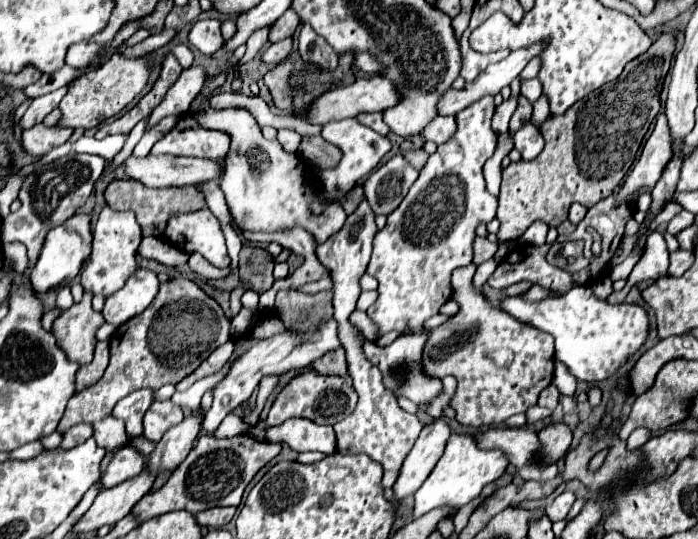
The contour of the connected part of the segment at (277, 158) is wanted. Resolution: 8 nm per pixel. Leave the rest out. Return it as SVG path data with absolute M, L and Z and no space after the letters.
M220 71L208 79L202 87L200 97L202 105L198 109L190 109L200 127L224 131L230 135L230 151L226 155L226 173L220 181L220 187L226 195L228 209L236 227L246 231L278 231L290 227L304 227L310 231L318 243L330 239L330 235L338 233L346 221L346 213L342 205L328 205L322 215L310 213L310 201L316 195L316 183L308 179L306 167L300 157L294 153L286 153L278 141L268 141L260 133L260 125L254 115L244 107L230 107L216 111L210 107L210 99L216 91L226 83L228 73Z

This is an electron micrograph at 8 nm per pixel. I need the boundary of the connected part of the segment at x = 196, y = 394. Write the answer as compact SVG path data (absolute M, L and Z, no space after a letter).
M232 361L228 362L228 365L226 365L220 373L214 373L214 375L210 375L210 377L204 377L204 379L200 379L200 381L196 381L196 383L194 383L188 391L184 391L184 393L178 393L178 391L176 391L174 397L172 397L172 401L174 401L176 405L180 405L180 407L186 407L186 405L188 405L190 411L198 409L202 395L204 395L208 389L212 389L214 385L218 385L218 383L226 377L230 365L232 365Z

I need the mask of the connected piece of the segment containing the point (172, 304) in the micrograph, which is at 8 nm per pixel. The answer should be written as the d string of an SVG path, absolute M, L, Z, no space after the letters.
M174 275L170 281L160 283L160 291L154 297L154 301L148 305L148 309L142 311L140 315L132 317L130 321L126 321L124 325L120 325L114 331L114 335L110 339L110 365L108 365L106 373L102 375L102 379L96 385L88 387L82 393L76 393L68 401L68 407L66 407L64 417L60 419L58 431L64 433L72 425L78 425L78 423L86 421L86 423L94 425L94 439L106 451L114 451L116 447L128 445L124 422L111 415L114 405L122 397L126 397L128 393L132 393L136 389L142 389L142 387L148 387L148 389L156 391L166 383L176 385L186 375L190 375L216 347L224 345L230 339L228 331L230 331L230 321L226 321L226 315L220 309L220 305L212 297L208 297L194 281L190 281L190 279L182 277L182 275Z

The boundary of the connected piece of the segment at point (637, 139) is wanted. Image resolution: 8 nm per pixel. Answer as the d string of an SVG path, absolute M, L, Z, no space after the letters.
M662 33L646 55L628 63L626 71L614 83L606 83L598 91L586 95L566 111L566 115L550 115L538 129L546 141L544 151L532 161L510 163L502 173L502 191L498 199L496 219L500 221L498 239L520 239L536 221L544 219L550 227L558 227L572 203L586 207L612 195L624 175L630 171L642 139L660 111L660 91L676 49L676 37Z

